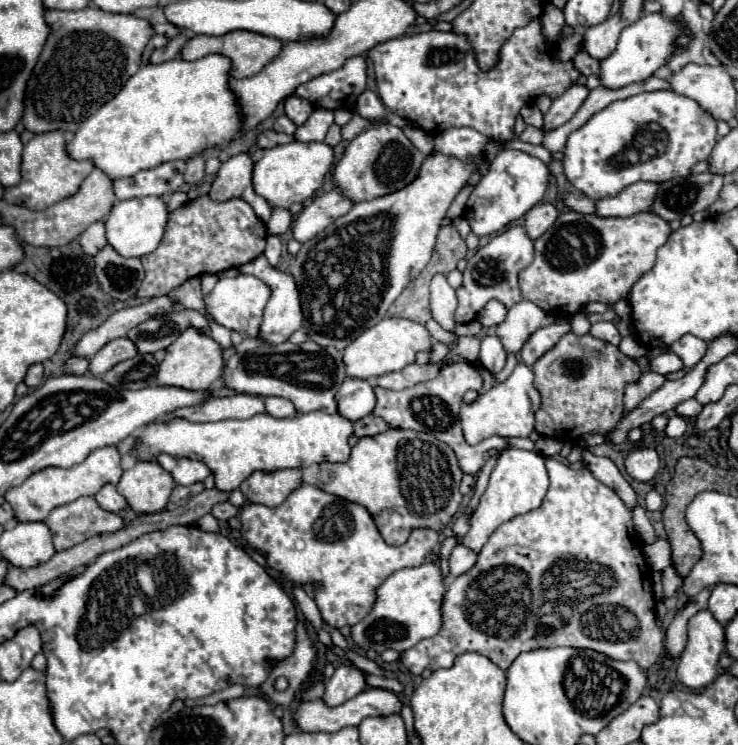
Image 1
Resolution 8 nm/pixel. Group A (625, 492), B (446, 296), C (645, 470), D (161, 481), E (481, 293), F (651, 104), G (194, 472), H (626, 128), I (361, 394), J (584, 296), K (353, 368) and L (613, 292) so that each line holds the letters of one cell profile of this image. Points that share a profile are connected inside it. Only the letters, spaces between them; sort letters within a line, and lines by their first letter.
A
B
C
D
E
F H
G
I
J L
K

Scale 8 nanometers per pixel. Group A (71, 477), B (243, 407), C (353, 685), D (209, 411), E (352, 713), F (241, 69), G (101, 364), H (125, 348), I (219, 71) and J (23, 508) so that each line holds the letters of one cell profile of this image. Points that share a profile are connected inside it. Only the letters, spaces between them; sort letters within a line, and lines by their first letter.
A J
B D
C
E
F
G H
I

